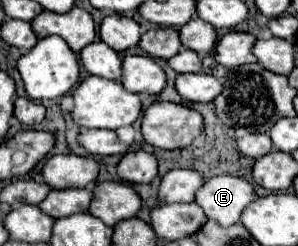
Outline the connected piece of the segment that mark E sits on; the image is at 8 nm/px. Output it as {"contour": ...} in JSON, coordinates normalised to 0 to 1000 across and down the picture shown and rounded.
{"contour":[[[742,707],[742,715],[715,715],[701,724],[674,764],[668,789],[654,797],[654,821],[688,854],[695,886],[728,894],[742,919],[782,919],[809,894],[815,854],[856,813],[856,764],[842,740],[829,740],[809,715],[775,715],[775,707]]]}

